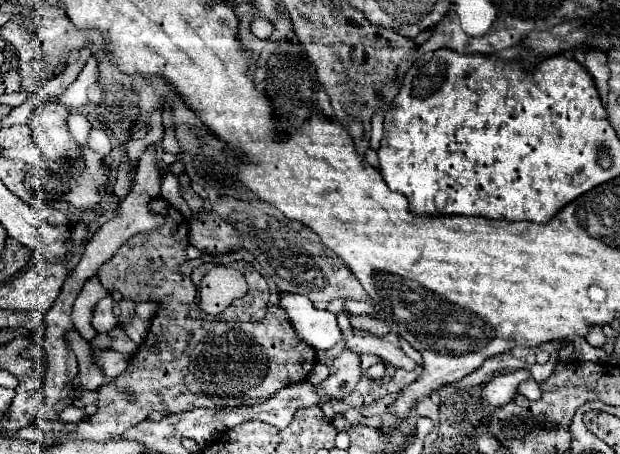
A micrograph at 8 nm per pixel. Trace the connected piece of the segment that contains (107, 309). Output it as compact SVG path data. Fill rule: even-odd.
M112 297L98 301L98 305L94 307L94 313L92 313L92 325L96 331L104 331L104 333L108 333L110 329L114 329L118 325L118 317L114 317L114 313L112 313Z

